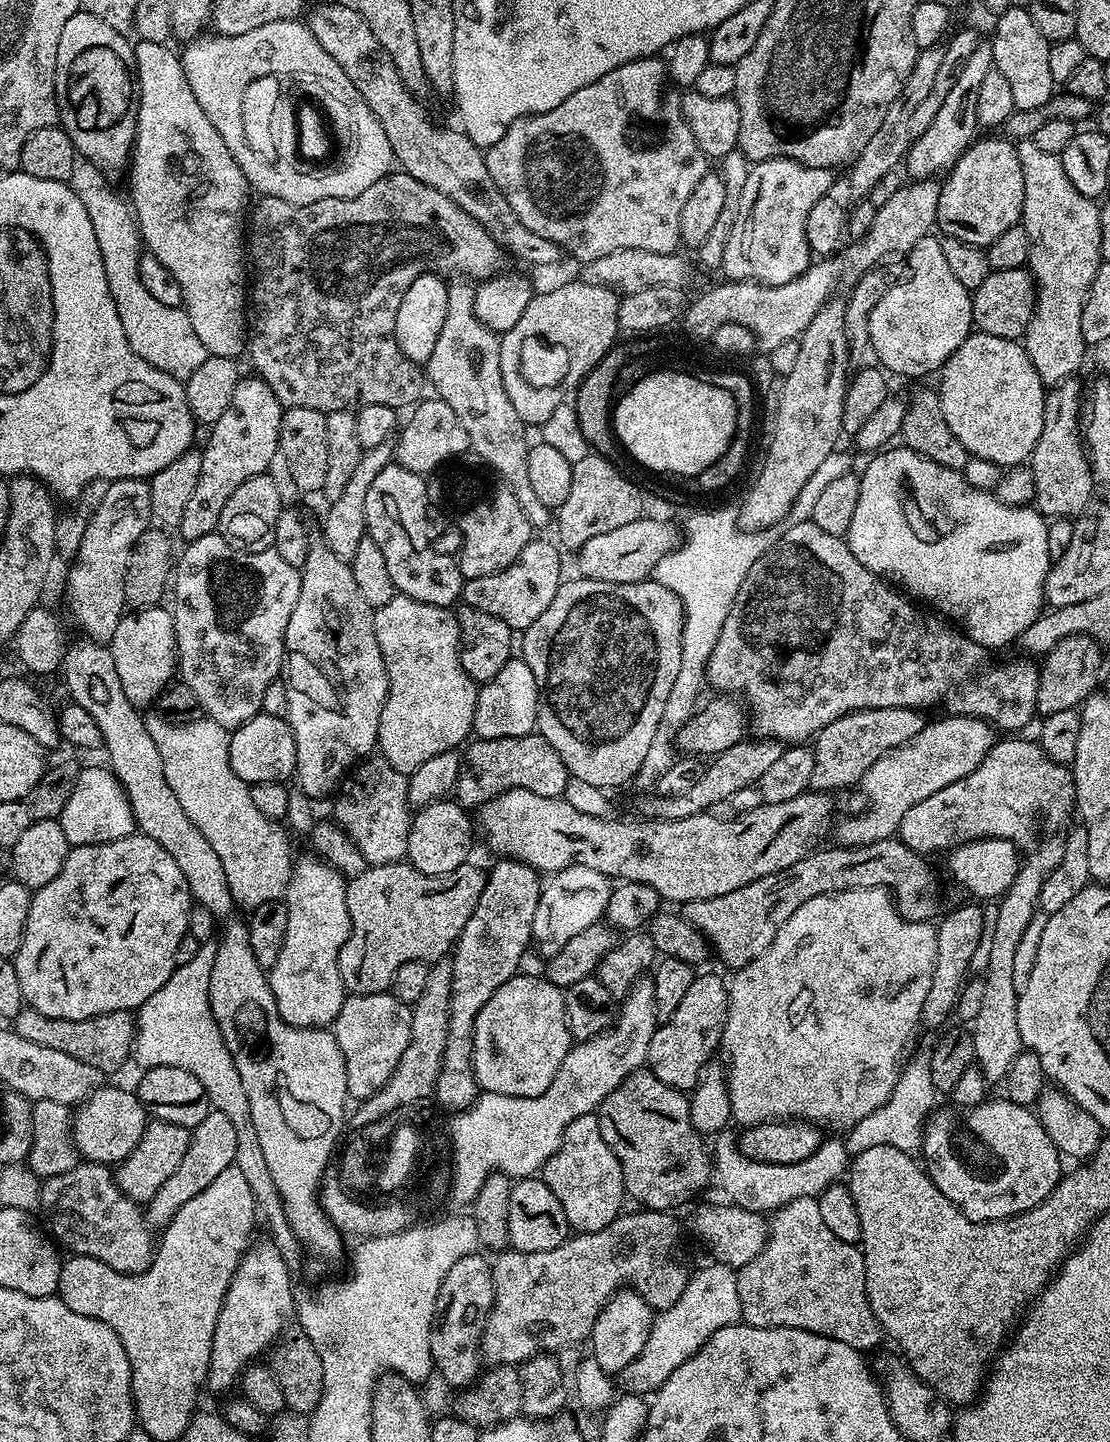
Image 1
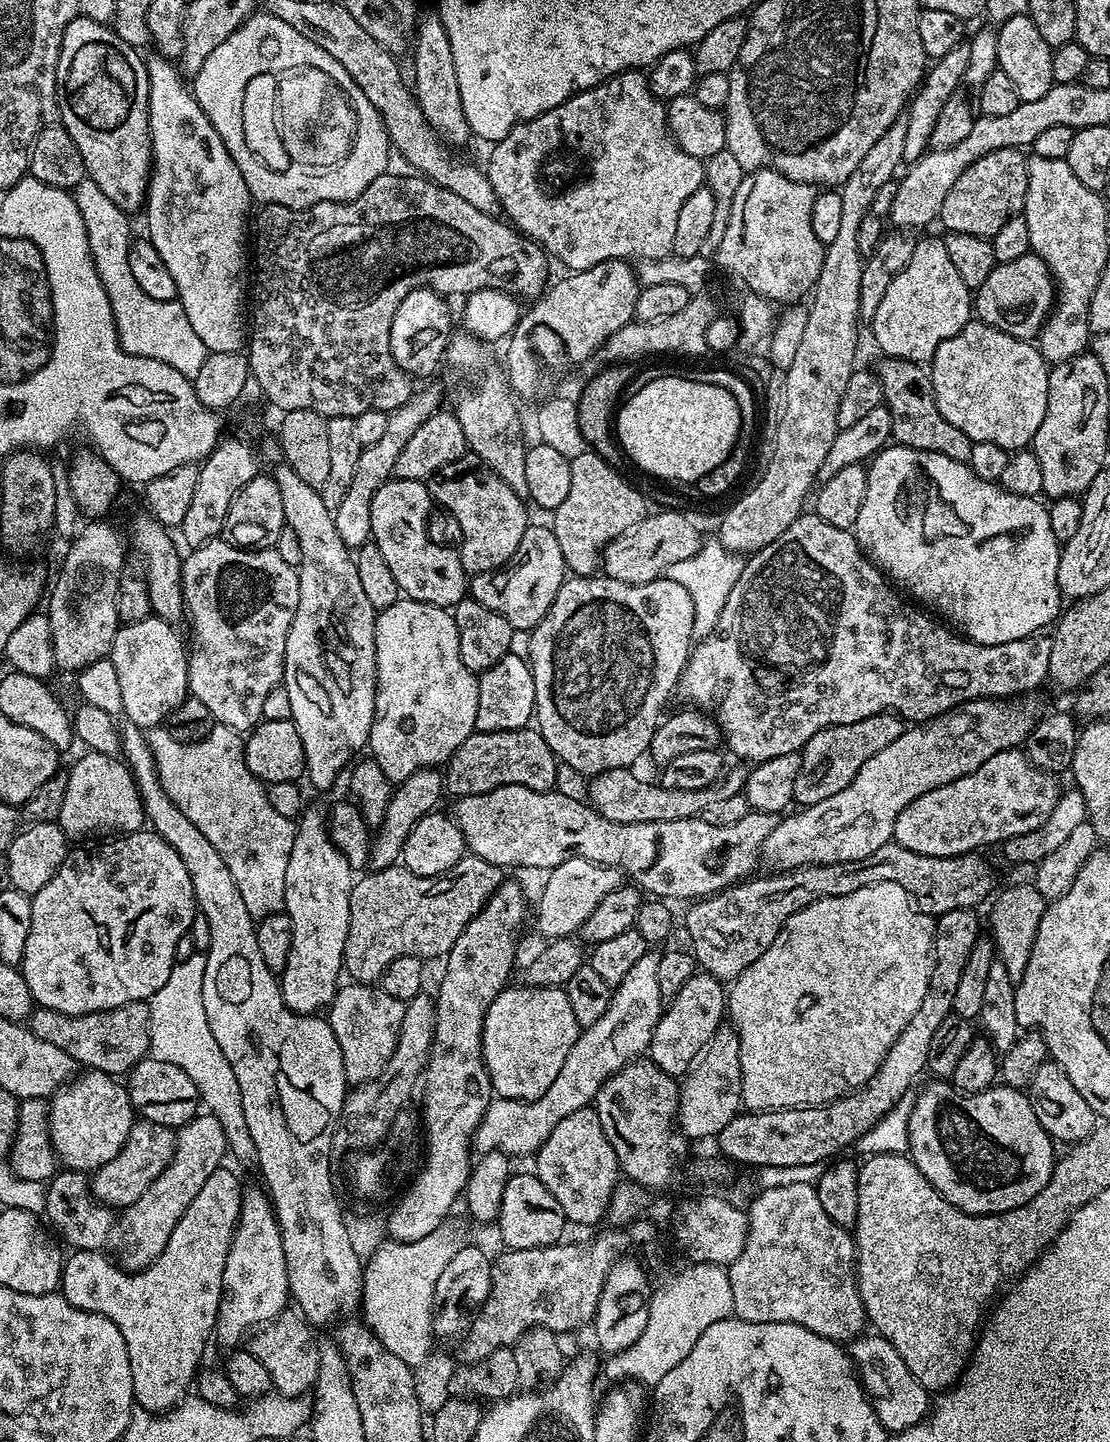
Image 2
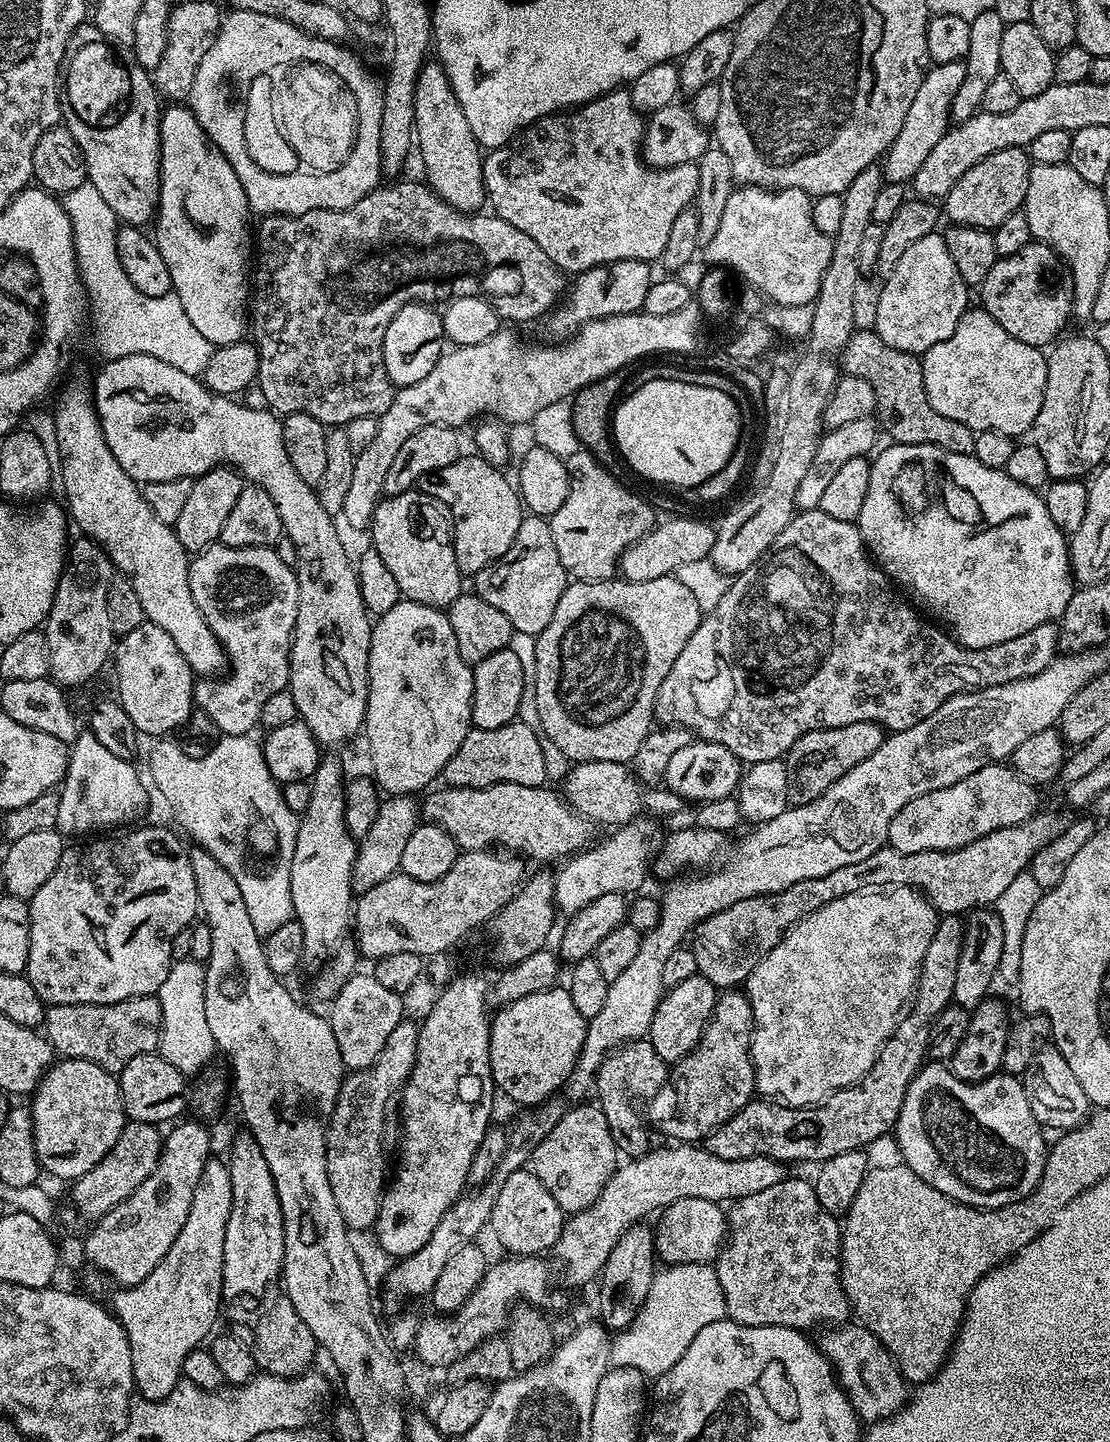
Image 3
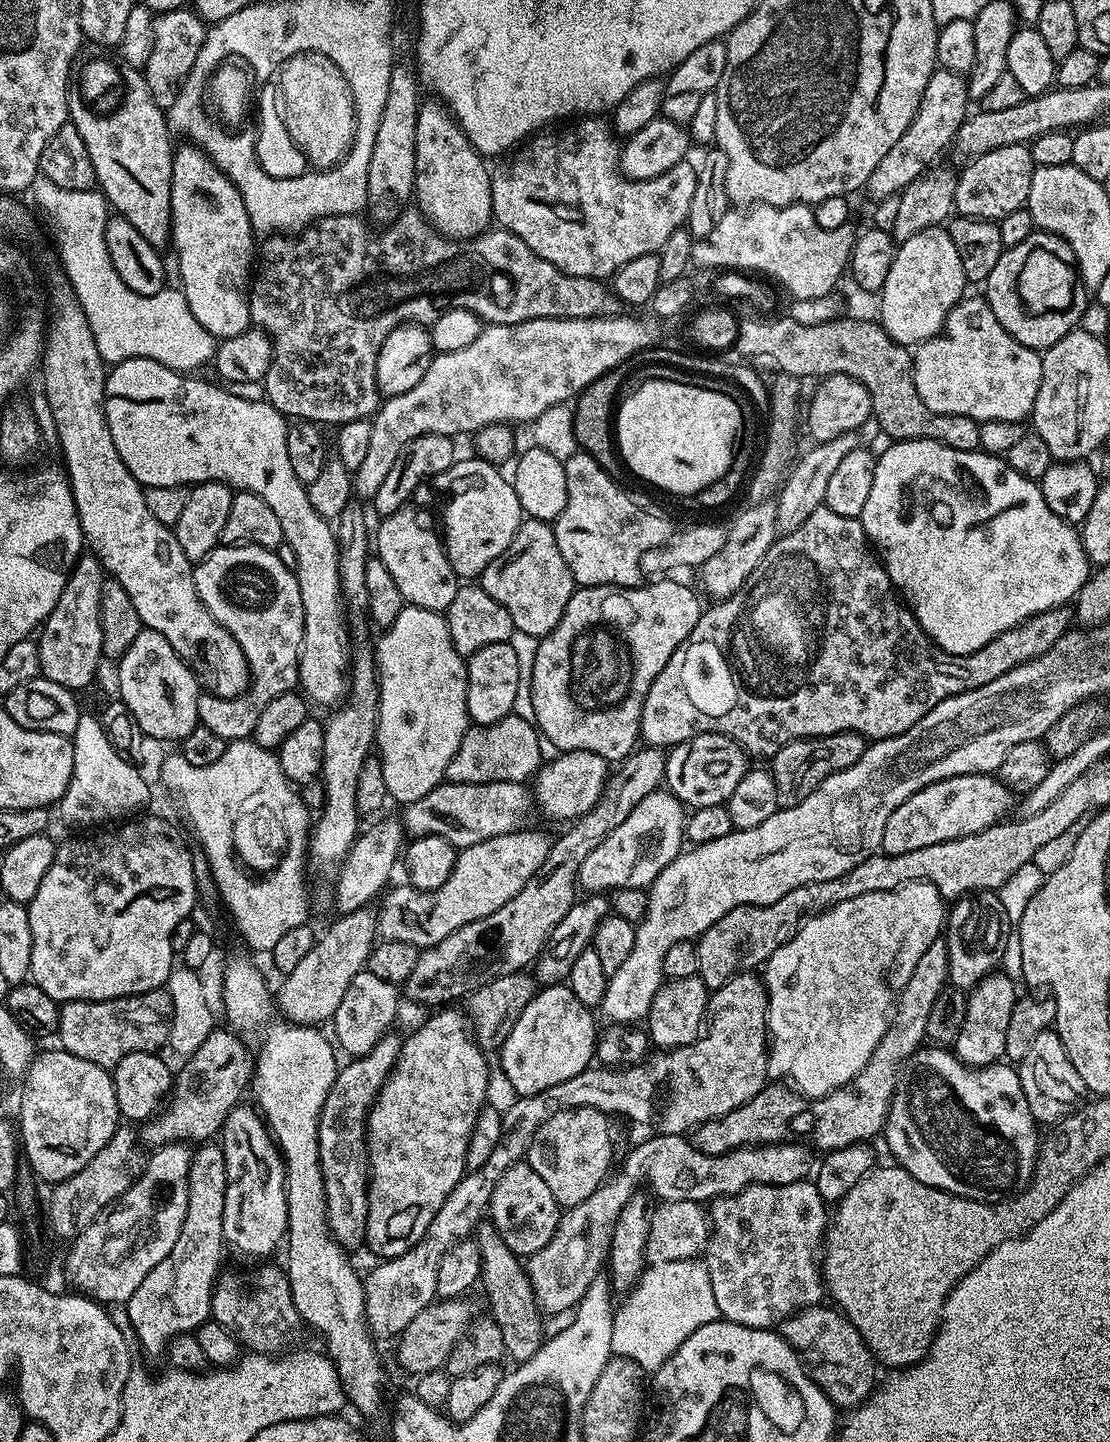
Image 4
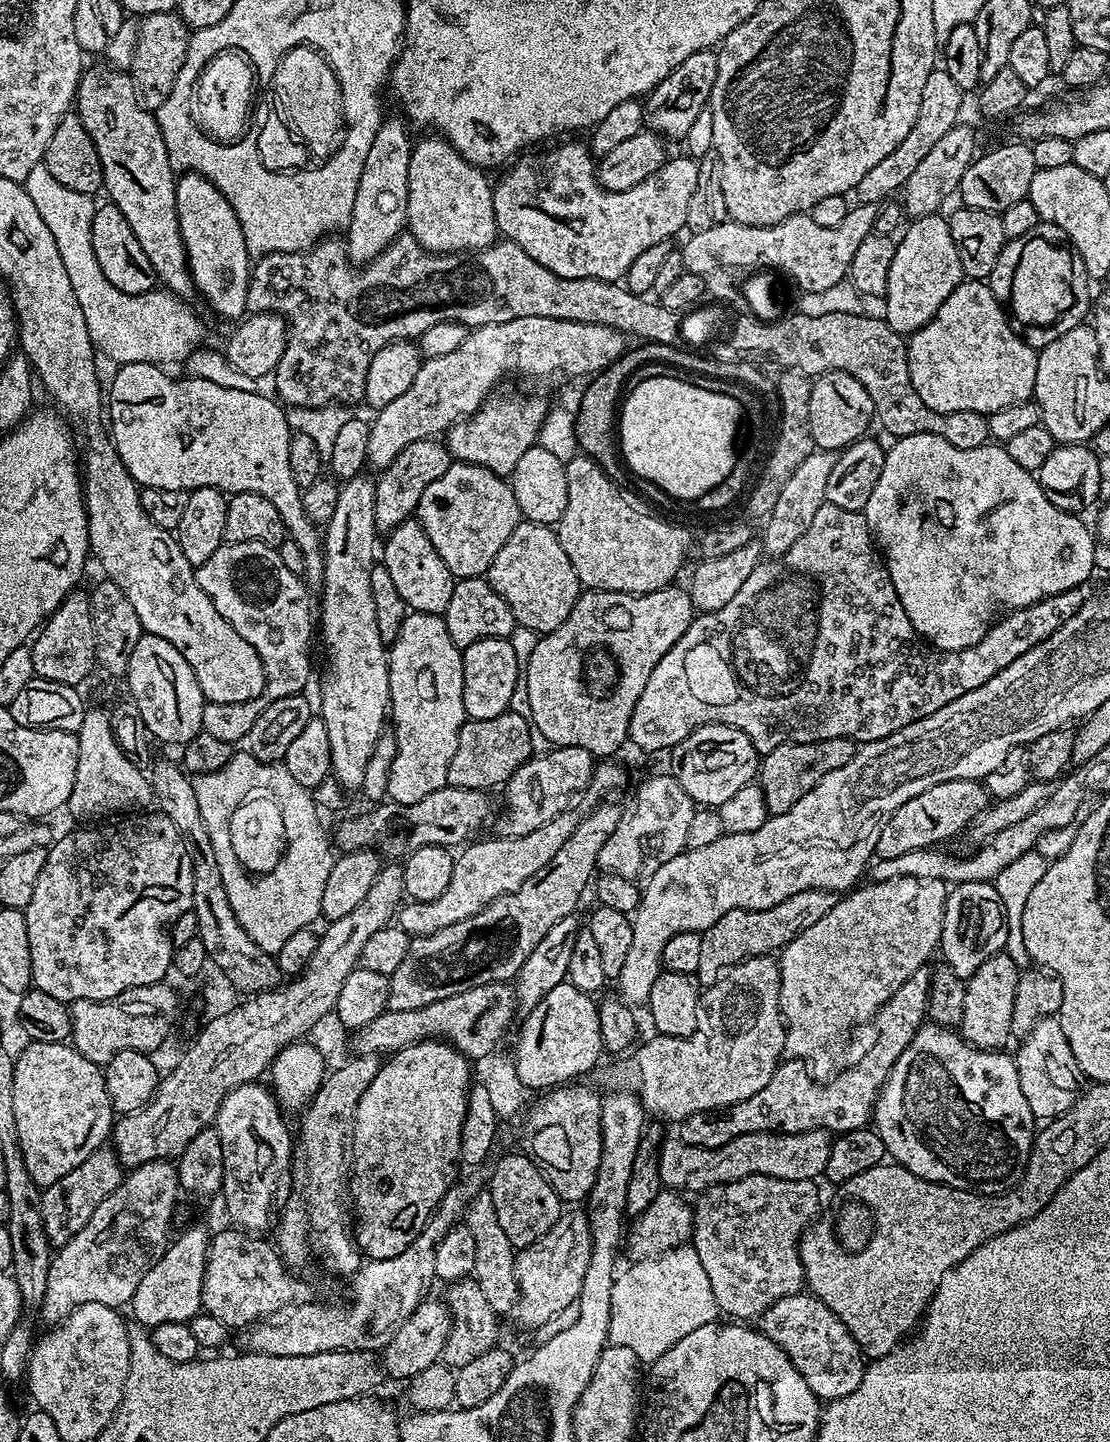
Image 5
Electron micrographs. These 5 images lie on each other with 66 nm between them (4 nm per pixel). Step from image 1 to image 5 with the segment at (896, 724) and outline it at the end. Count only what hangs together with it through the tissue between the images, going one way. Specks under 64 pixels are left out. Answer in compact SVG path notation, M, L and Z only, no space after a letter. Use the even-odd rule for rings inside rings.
M843 736L801 744L783 744L763 753L758 783L760 793L764 796L764 805L768 807L769 813L777 816L790 810L790 806L794 806L794 802L798 802L798 798L809 792L823 776L830 774L830 770L838 770L838 766L846 766L846 762L854 758L857 747L857 741Z

